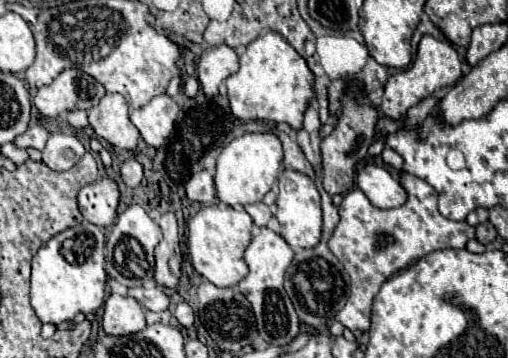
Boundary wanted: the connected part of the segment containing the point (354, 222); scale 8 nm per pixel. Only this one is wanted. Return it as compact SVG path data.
M400 171L400 183L408 195L402 207L374 207L358 189L350 189L338 207L340 223L328 241L328 249L350 275L348 303L336 315L336 321L340 321L350 331L364 331L370 327L372 299L380 291L380 285L394 271L422 259L436 249L464 249L466 241L474 237L474 229L468 223L450 221L440 215L436 205L438 193L424 179Z

